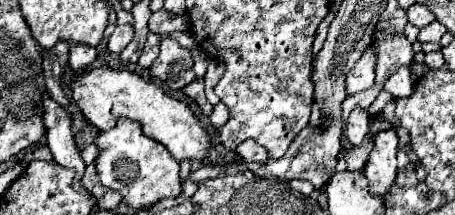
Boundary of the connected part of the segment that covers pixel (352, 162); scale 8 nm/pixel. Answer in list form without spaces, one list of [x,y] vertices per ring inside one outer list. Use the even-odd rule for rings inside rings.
[[[366,136],[366,140],[360,146],[352,148],[348,152],[342,152],[340,158],[346,162],[346,168],[348,170],[362,170],[364,164],[366,164],[366,160],[368,160],[370,150],[372,150],[372,138]]]

